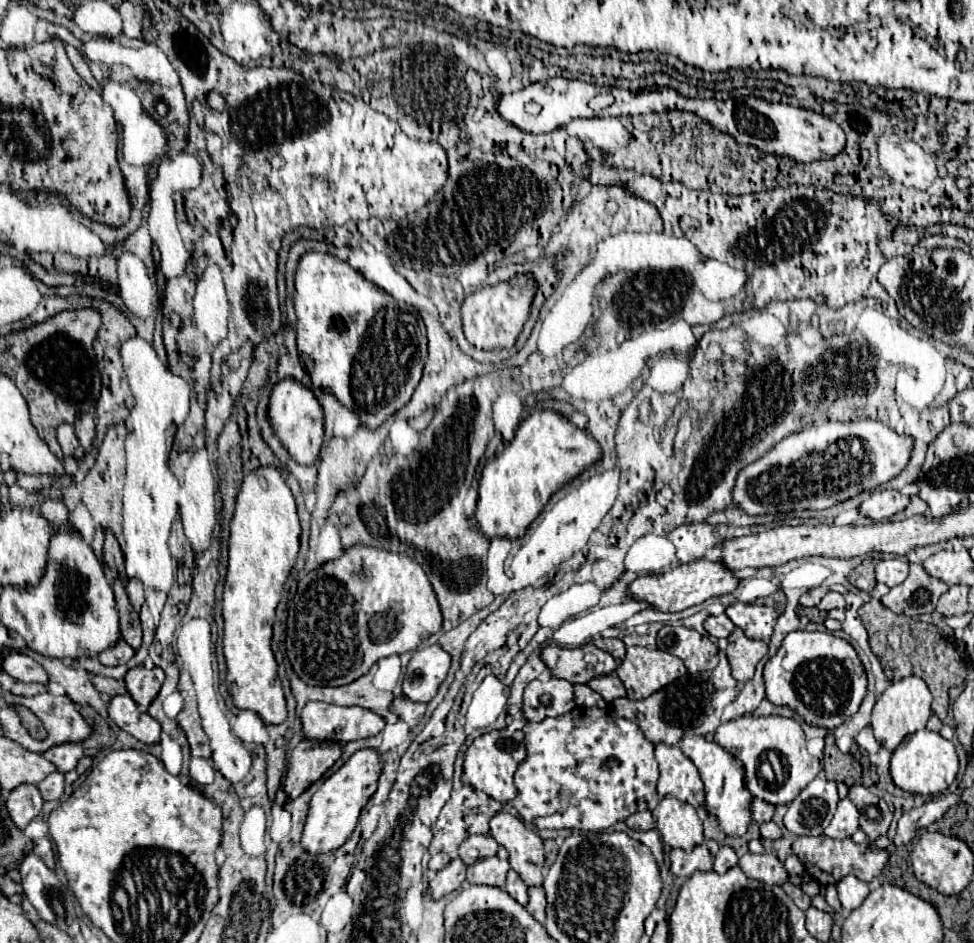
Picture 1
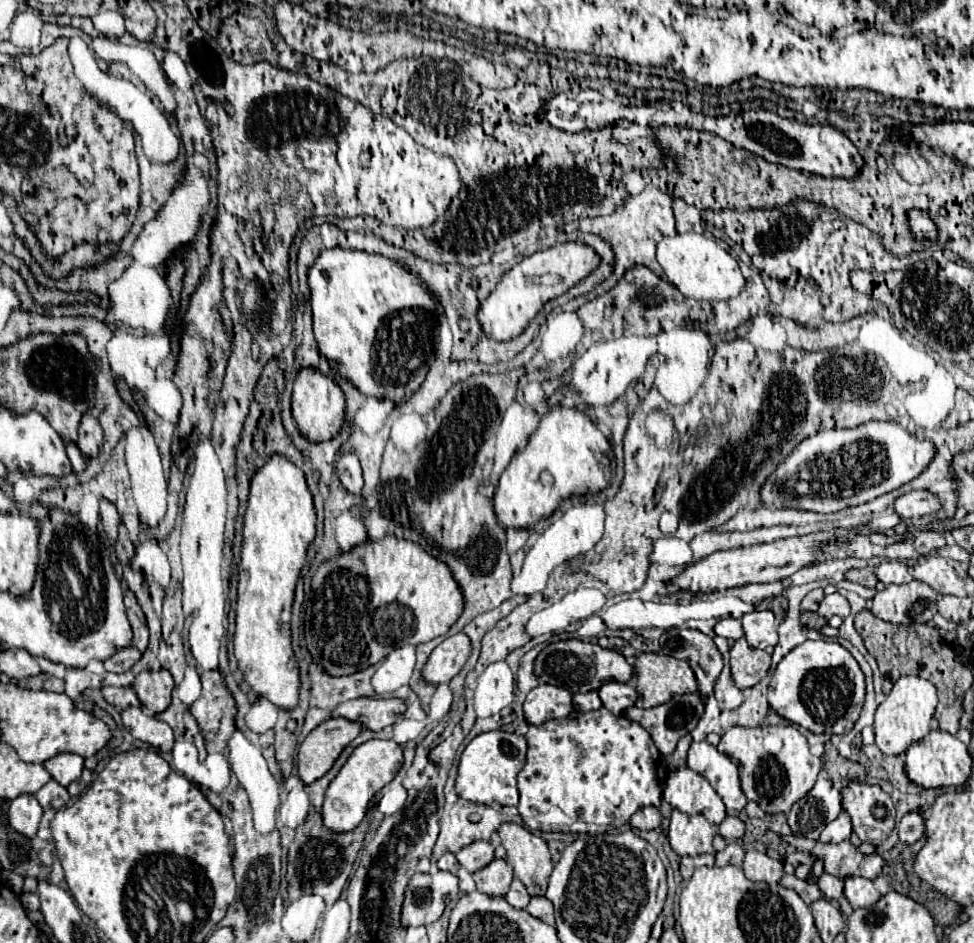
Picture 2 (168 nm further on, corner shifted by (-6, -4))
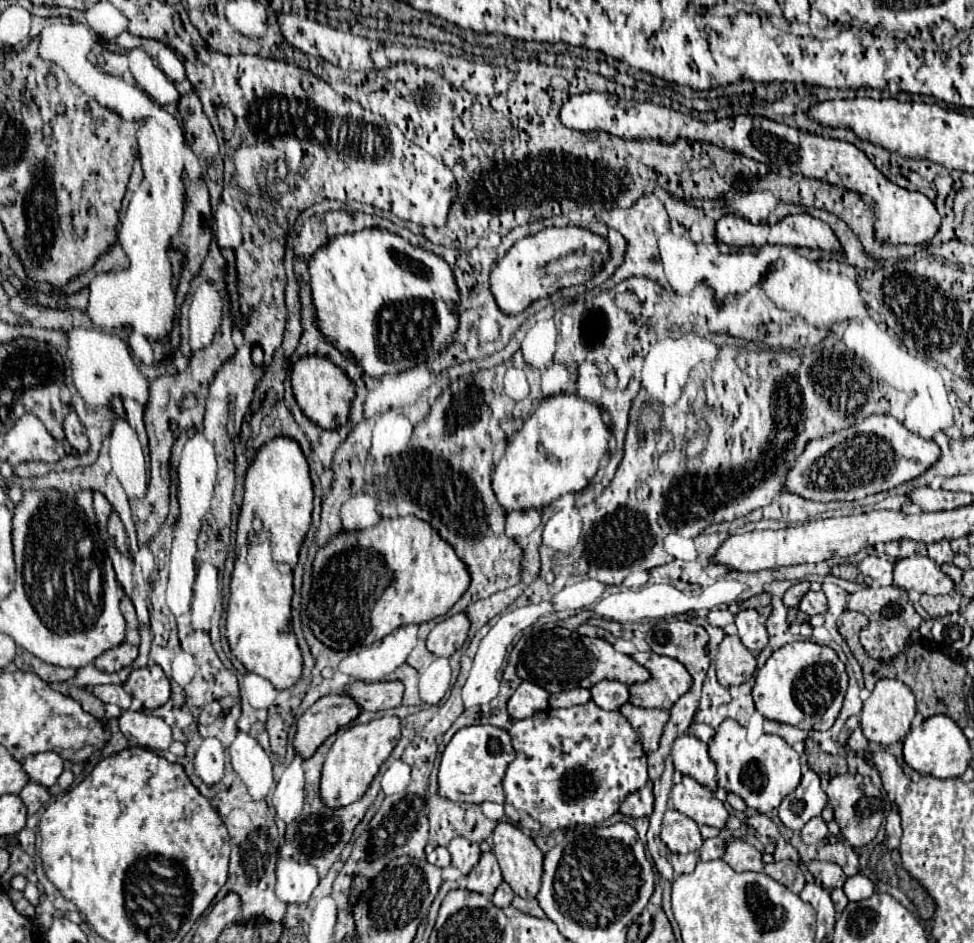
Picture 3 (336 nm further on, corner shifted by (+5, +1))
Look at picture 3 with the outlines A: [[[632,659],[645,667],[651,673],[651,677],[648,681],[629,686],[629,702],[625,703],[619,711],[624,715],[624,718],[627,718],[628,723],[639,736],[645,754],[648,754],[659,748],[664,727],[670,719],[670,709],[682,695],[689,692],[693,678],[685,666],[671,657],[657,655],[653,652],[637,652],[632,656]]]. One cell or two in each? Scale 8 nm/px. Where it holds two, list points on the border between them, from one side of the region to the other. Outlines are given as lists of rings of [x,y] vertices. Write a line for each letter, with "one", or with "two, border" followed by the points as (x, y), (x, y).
A: two, border (629, 702), (647, 708), (662, 708), (669, 712)

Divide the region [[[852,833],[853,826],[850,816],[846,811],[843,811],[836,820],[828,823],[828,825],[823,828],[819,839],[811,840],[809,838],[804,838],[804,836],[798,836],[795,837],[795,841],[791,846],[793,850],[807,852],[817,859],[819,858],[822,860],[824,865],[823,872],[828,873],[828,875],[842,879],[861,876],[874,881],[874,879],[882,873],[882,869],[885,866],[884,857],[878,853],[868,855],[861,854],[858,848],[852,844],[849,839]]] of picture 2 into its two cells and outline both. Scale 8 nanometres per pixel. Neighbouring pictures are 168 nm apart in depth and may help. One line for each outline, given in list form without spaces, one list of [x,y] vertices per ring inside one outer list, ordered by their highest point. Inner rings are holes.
[[[843,811],[836,820],[828,823],[820,834],[819,841],[823,843],[837,844],[849,840],[853,833],[853,826],[849,814]]]
[[[804,836],[795,837],[793,850],[807,852],[822,860],[823,872],[836,878],[864,877],[874,881],[885,866],[884,857],[875,854],[861,854],[849,840],[837,844],[823,843]]]

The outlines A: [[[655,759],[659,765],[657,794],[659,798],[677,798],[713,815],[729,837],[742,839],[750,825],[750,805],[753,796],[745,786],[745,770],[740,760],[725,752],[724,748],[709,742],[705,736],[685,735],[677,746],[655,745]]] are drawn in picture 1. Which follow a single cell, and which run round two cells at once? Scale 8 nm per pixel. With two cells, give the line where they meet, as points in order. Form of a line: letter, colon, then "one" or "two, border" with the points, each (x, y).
A: two, border (679, 745), (679, 749), (692, 762), (699, 773), (704, 786), (705, 809)

